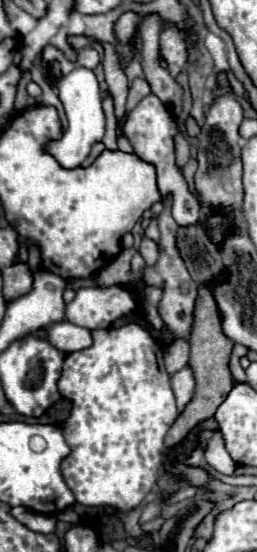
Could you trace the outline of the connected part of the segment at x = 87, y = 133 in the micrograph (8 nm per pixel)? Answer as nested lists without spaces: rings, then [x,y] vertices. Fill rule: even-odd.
[[[76,67],[70,73],[66,73],[58,79],[52,79],[52,85],[58,89],[58,99],[62,101],[68,123],[66,123],[66,129],[60,139],[52,139],[46,143],[46,149],[48,149],[46,153],[50,153],[58,161],[60,167],[74,169],[86,161],[86,157],[92,151],[92,145],[102,141],[102,137],[104,137],[106,117],[102,111],[100,85],[98,85],[94,71],[86,69],[86,67]]]

